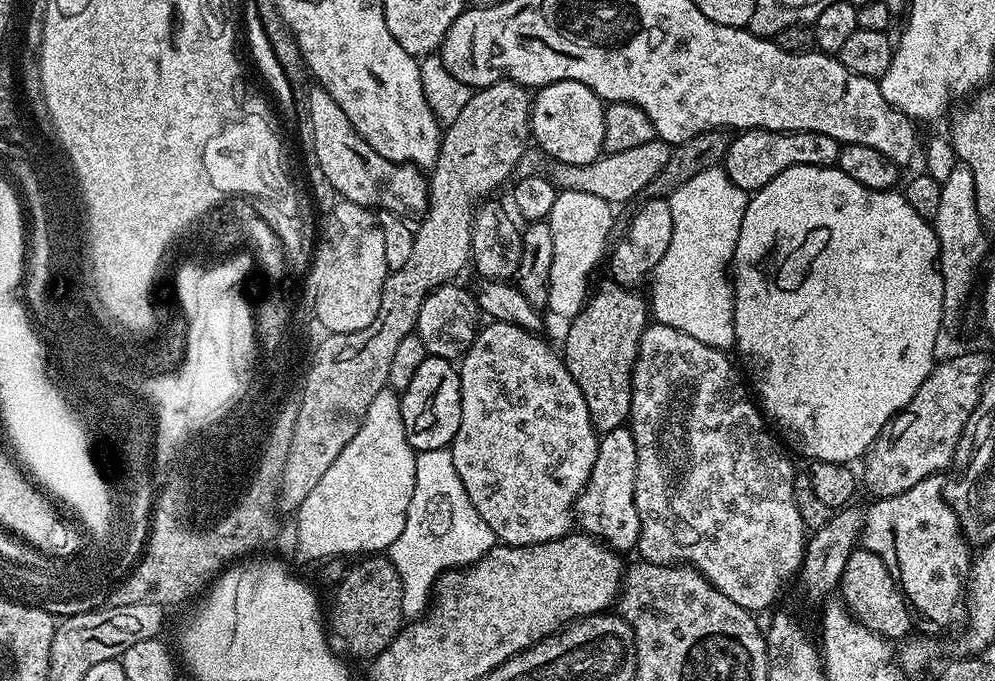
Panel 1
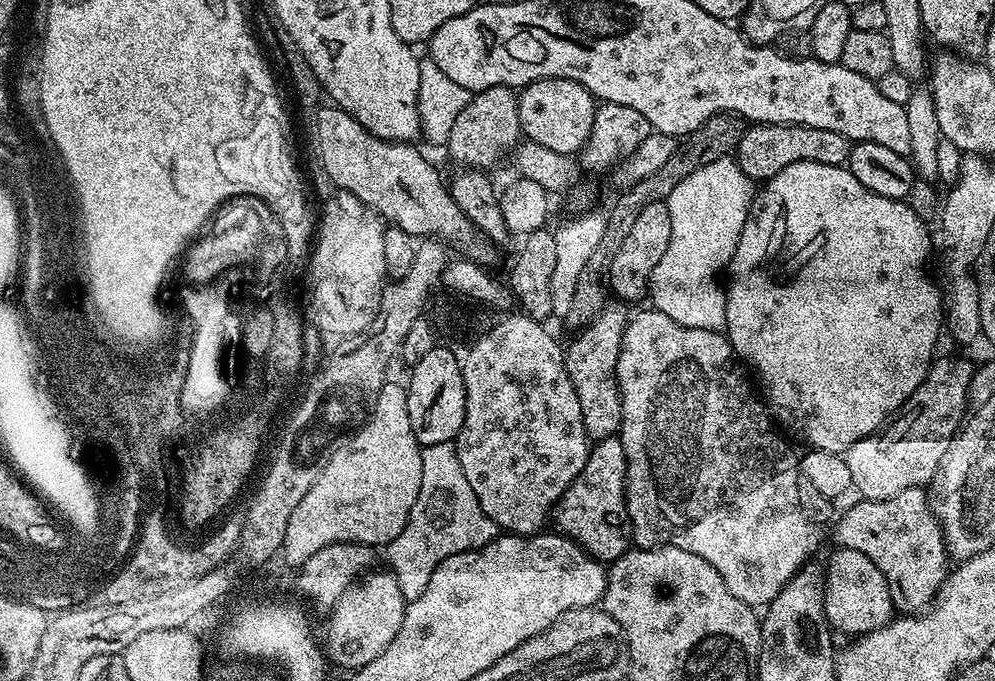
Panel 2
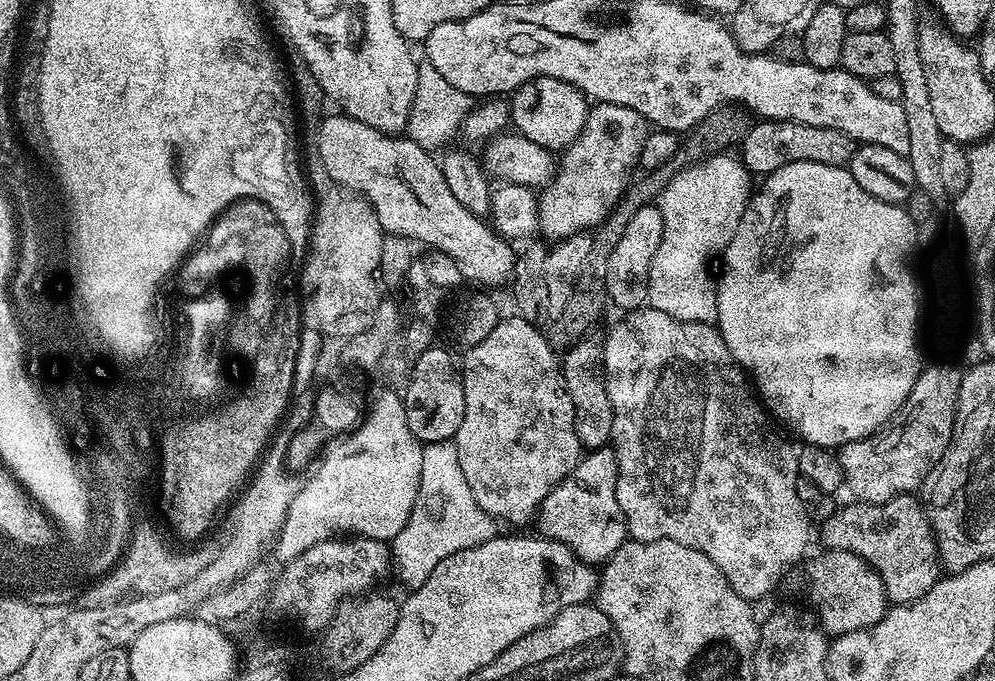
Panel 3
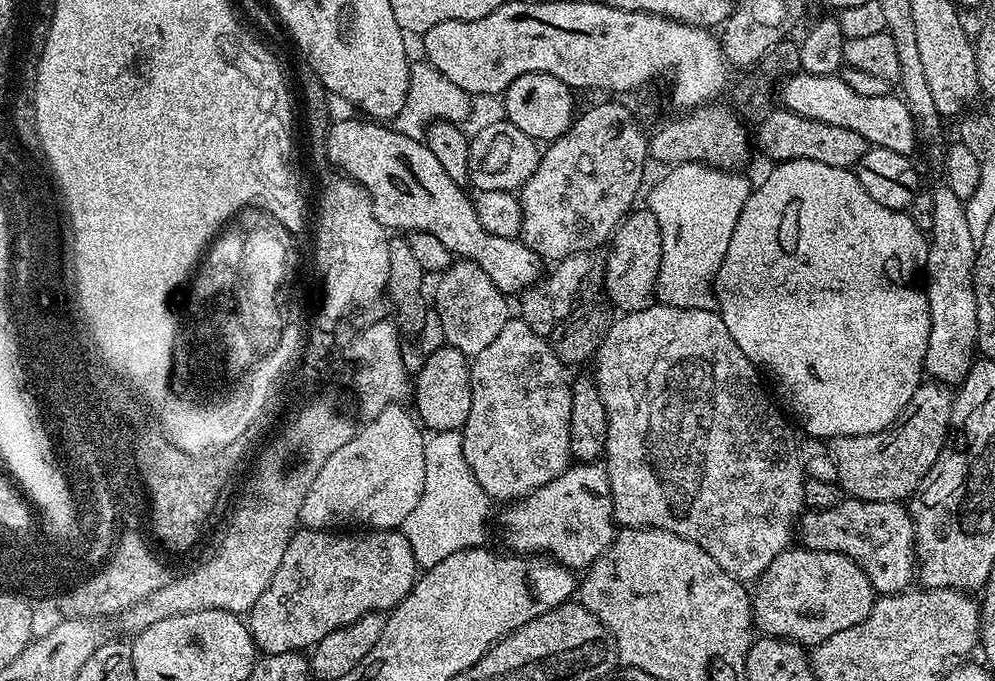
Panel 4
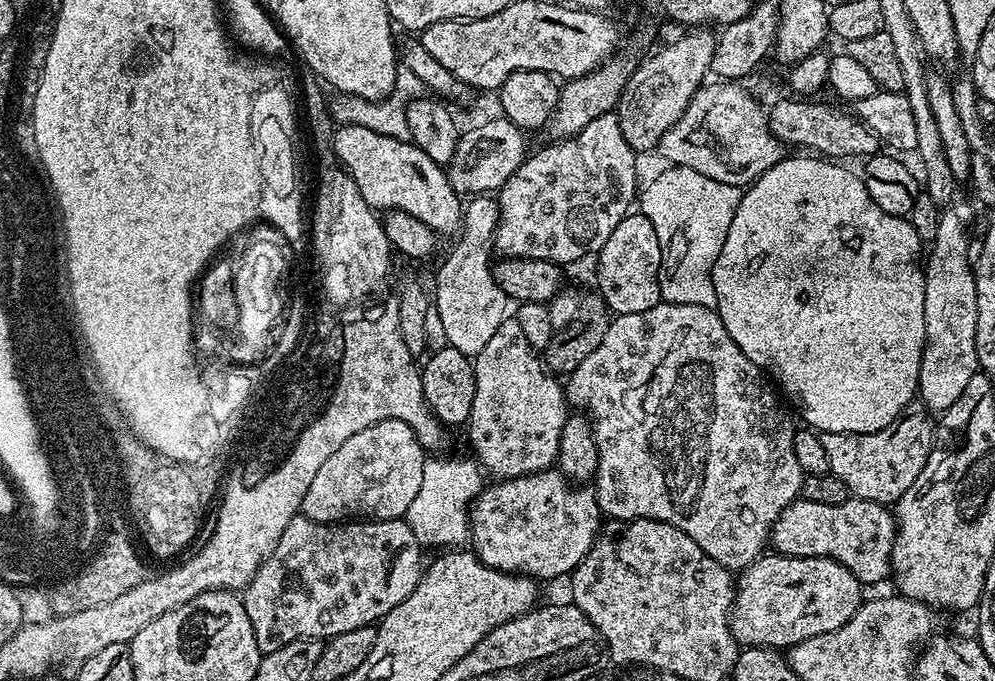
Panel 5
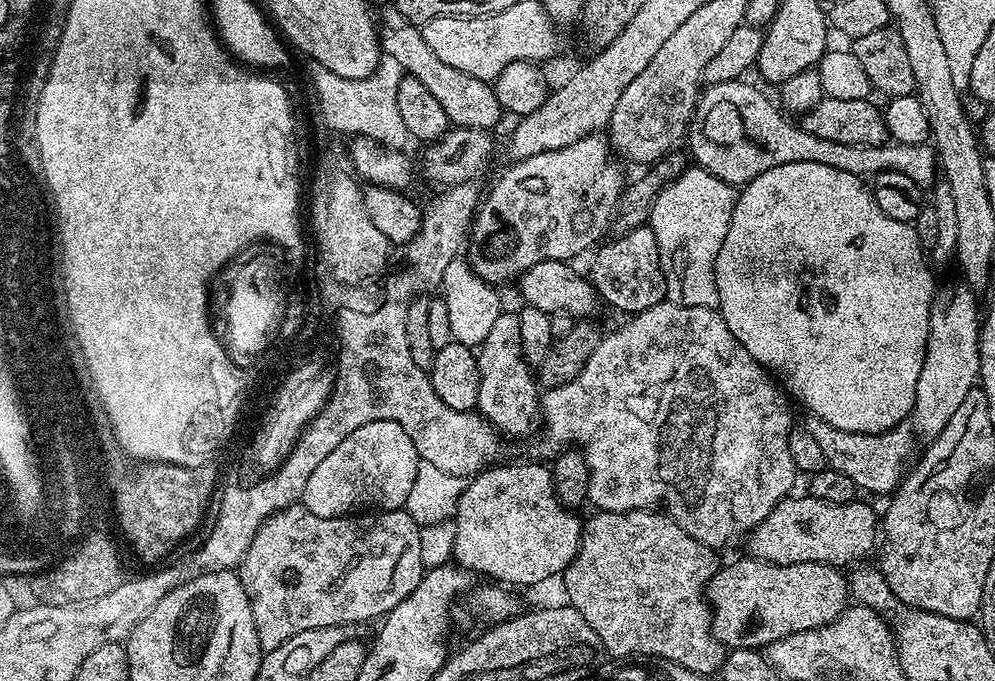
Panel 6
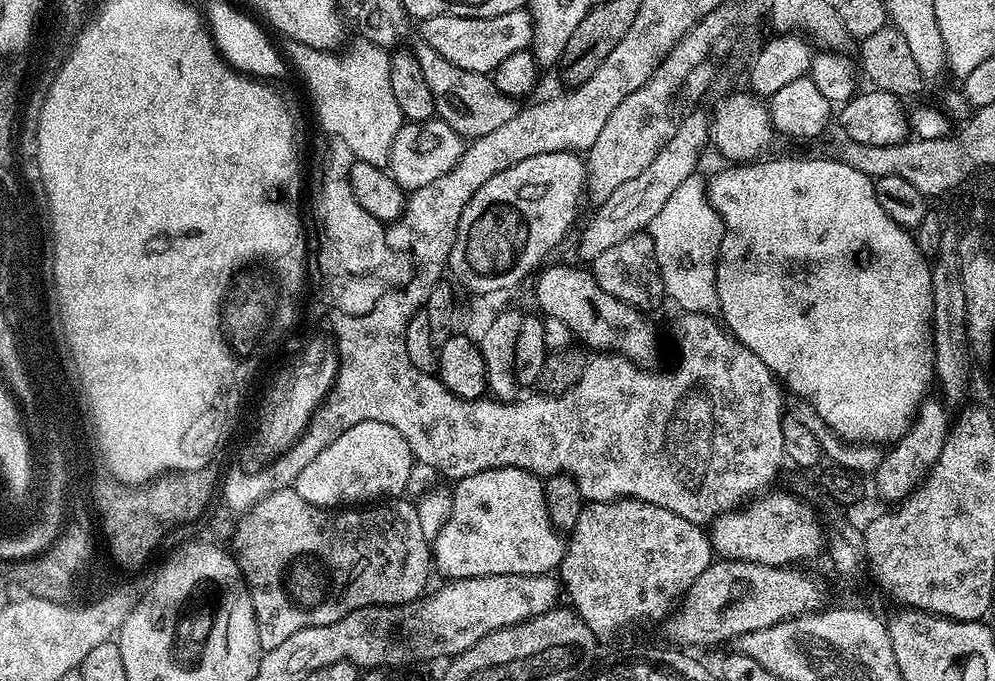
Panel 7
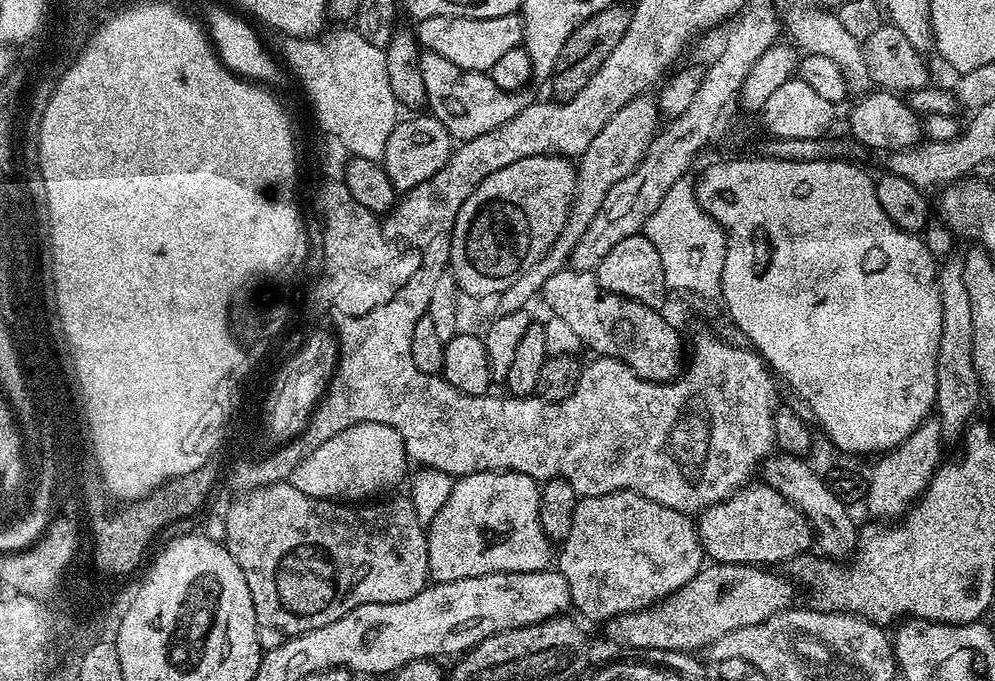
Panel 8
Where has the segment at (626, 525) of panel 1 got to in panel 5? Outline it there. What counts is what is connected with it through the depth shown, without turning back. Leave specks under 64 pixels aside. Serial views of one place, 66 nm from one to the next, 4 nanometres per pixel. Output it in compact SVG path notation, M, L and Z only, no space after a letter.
M559 470L535 472L509 480L497 479L481 488L479 496L472 503L470 544L476 557L486 566L499 572L514 572L545 582L544 580L552 580L555 576L567 577L584 561L601 535L600 520L602 521L602 513L595 491L591 487L571 483Z

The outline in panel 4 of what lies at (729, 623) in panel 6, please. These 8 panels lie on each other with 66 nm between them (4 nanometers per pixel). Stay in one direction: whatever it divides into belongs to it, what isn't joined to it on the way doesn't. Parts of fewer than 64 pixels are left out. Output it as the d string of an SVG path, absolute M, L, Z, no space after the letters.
M790 546L755 581L750 620L757 633L795 640L801 646L815 646L828 640L830 634L838 634L838 630L858 626L877 599L870 578L846 554Z

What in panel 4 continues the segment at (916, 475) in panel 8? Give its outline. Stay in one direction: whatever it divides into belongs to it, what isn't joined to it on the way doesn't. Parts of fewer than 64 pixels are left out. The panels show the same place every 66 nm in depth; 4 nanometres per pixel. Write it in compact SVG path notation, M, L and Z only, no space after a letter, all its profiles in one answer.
M940 182L937 188L933 187L931 193L934 222L928 240L928 252L922 261L922 287L930 310L930 334L926 342L924 371L933 381L945 386L959 386L972 368L978 352L976 288L972 284L972 267L976 264L978 244L970 236L965 201L961 196L954 194L946 182Z

